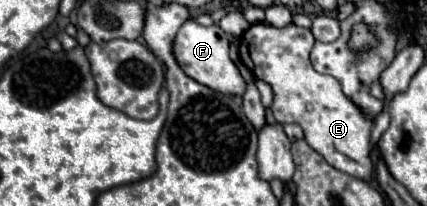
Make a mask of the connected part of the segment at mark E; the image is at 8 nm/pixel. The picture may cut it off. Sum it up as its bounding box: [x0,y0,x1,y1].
[238,22,374,180]

